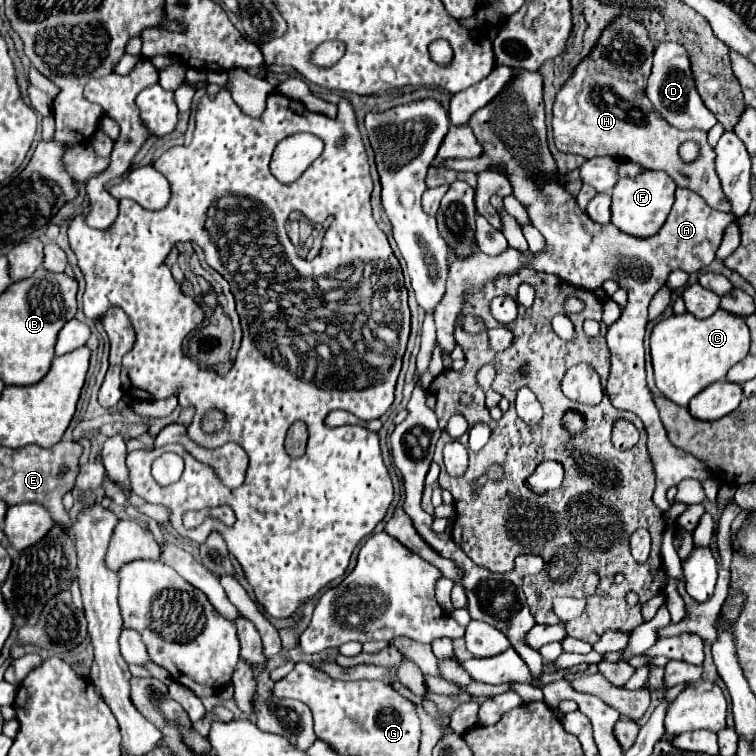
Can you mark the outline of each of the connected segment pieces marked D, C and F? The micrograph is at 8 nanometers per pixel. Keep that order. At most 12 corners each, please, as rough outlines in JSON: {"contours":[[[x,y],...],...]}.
{"contours":[[[657,46],[647,96],[679,130],[717,122],[695,88],[687,50]],[[719,308],[655,324],[655,386],[687,406],[749,354],[745,318]],[[659,170],[621,178],[611,222],[637,238],[655,236],[677,184]]]}

